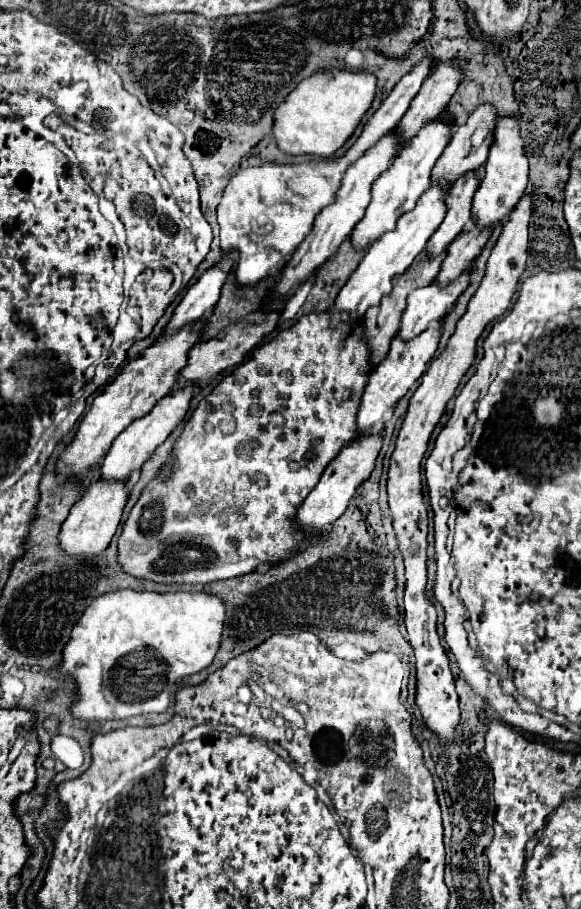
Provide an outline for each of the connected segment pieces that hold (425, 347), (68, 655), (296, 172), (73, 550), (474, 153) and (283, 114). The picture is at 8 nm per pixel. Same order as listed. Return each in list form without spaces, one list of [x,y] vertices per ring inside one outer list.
[[[441,323],[429,327],[427,331],[423,331],[423,335],[417,335],[415,339],[409,339],[407,343],[403,343],[403,339],[397,339],[397,337],[391,341],[391,349],[387,357],[383,359],[383,363],[379,363],[379,367],[371,371],[369,383],[365,387],[359,415],[357,415],[357,427],[359,427],[357,435],[369,435],[369,431],[377,429],[379,421],[385,421],[385,415],[389,413],[389,409],[393,411],[397,401],[427,371],[427,363],[433,359],[439,347],[439,339],[441,339]]]
[[[119,589],[97,597],[73,627],[71,639],[63,649],[61,669],[75,677],[79,701],[71,707],[77,719],[125,719],[143,713],[163,713],[173,697],[175,685],[203,667],[209,667],[221,641],[225,605],[207,593],[149,593]]]
[[[423,57],[385,97],[381,107],[365,125],[357,143],[341,159],[307,161],[297,165],[265,163],[259,167],[241,169],[231,177],[223,193],[223,199],[217,207],[217,221],[221,227],[223,253],[229,253],[233,247],[239,249],[239,263],[235,271],[237,285],[253,285],[279,271],[279,263],[283,265],[285,255],[289,251],[295,251],[295,247],[311,233],[315,215],[325,205],[331,205],[335,201],[335,193],[347,167],[355,159],[359,159],[371,145],[375,145],[377,139],[383,135],[383,131],[391,131],[401,121],[405,111],[409,109],[411,99],[417,95],[421,83],[427,79],[431,69],[433,69],[433,59]]]
[[[127,479],[121,481],[93,481],[85,493],[81,495],[81,499],[71,507],[71,513],[67,517],[67,521],[61,527],[59,533],[59,543],[63,547],[63,551],[67,551],[69,555],[99,555],[107,549],[109,541],[113,539],[117,525],[121,521],[121,513],[123,507],[127,503]]]
[[[483,103],[479,107],[475,107],[475,111],[469,115],[469,119],[465,121],[465,125],[455,127],[453,135],[451,135],[451,143],[445,147],[443,155],[439,157],[439,161],[433,167],[433,175],[431,179],[449,179],[451,183],[457,181],[461,175],[465,175],[467,171],[479,169],[489,155],[489,147],[493,143],[493,135],[495,135],[495,119],[497,119],[497,111],[491,103]]]
[[[323,69],[303,79],[273,113],[273,137],[287,155],[331,157],[353,135],[375,99],[377,77],[369,71]]]

